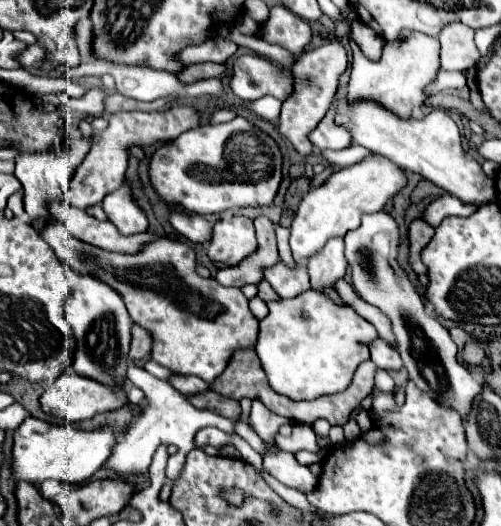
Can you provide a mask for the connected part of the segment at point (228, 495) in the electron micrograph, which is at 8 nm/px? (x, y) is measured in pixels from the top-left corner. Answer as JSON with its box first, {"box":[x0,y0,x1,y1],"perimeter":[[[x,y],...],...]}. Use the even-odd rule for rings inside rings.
{"box":[220,487,246,505],"perimeter":[[[230,487],[230,489],[222,489],[222,493],[220,493],[220,497],[228,503],[228,505],[244,505],[246,503],[246,493],[242,491],[242,489],[238,489],[238,487]]]}

